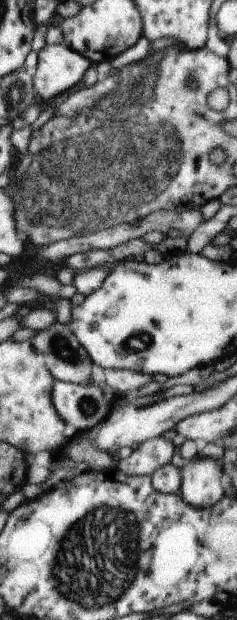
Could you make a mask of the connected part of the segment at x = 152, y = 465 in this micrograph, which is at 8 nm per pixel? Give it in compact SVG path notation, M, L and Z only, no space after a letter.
M164 436L143 442L127 458L119 462L118 470L128 475L152 475L156 469L174 460L176 442Z

